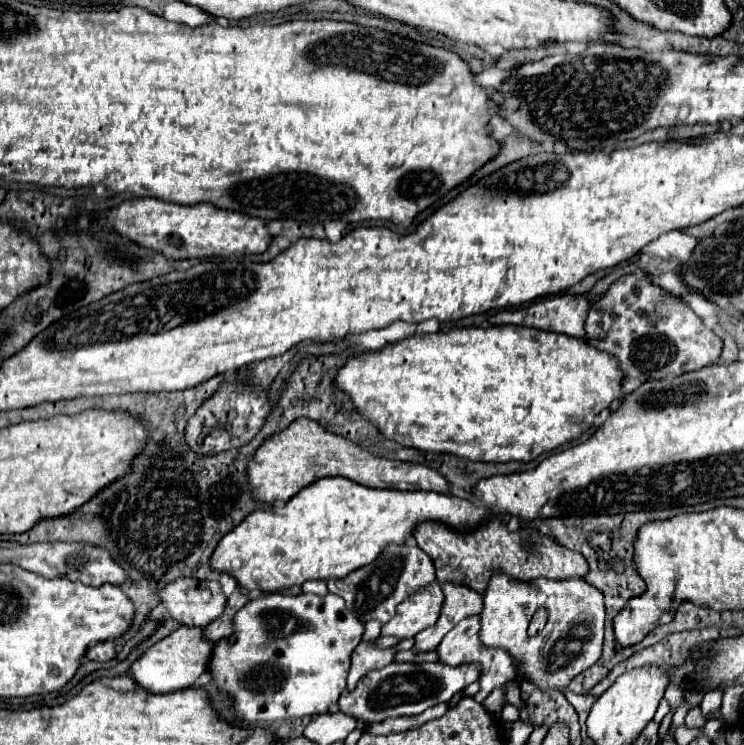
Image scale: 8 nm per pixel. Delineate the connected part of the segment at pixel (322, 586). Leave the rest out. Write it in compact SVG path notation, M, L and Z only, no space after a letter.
M310 580L310 582L302 584L302 592L312 592L312 594L318 594L318 596L326 596L328 594L328 588L326 588L326 582Z

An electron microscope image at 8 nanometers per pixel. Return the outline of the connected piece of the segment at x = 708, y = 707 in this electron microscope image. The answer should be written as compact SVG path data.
M723 687L708 689L706 691L706 694L703 696L703 700L700 704L700 709L704 717L717 712L721 708L723 692Z

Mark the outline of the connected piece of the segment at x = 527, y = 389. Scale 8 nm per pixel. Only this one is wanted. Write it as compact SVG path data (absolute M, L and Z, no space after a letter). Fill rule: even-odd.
M492 326L492 328L452 328L446 332L436 332L436 334L414 334L406 340L400 340L396 344L388 344L380 352L366 352L360 356L352 356L344 368L338 370L336 384L352 398L356 408L372 420L372 424L390 440L396 440L402 446L412 446L418 450L426 452L448 452L458 458L466 458L472 462L530 462L538 458L540 454L546 454L570 440L580 438L588 428L594 426L594 418L610 408L610 404L618 398L622 398L622 378L624 372L618 366L618 360L610 356L608 352L596 350L594 346L588 346L588 342L564 336L564 334L554 334L554 332L544 332L544 330L534 330L534 328L524 328L524 326Z

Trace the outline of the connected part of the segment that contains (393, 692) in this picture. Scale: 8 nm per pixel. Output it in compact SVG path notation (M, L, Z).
M392 662L390 666L370 670L352 692L342 692L338 704L344 714L358 718L360 722L382 722L394 716L416 716L422 714L426 708L436 704L448 702L456 692L470 686L480 678L482 666L480 664L460 664L448 666L442 662L424 662L424 664L410 664L410 662Z

